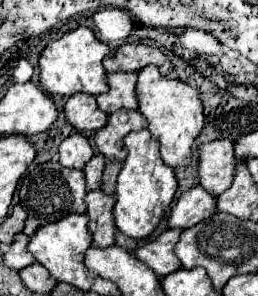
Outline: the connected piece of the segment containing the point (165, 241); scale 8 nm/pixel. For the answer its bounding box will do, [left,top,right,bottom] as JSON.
[134,229,182,277]

